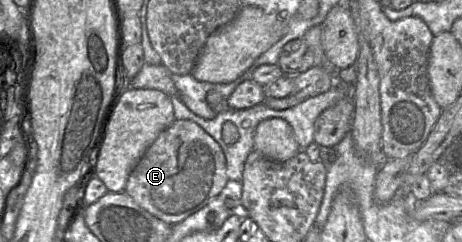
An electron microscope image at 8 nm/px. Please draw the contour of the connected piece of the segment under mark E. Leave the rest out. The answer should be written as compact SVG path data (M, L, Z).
M177 120L164 129L130 173L124 192L147 212L175 225L207 205L228 182L220 145L191 120Z

